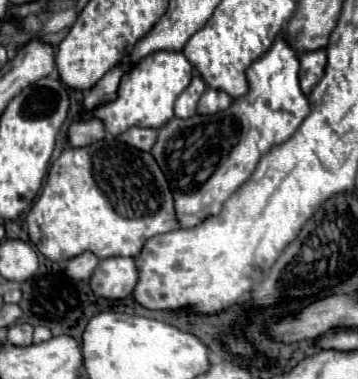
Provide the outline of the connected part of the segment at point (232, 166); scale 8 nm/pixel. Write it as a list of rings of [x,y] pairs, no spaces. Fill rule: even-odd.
[[[277,38],[275,44],[255,60],[247,70],[247,82],[249,92],[241,98],[237,98],[225,112],[217,112],[213,116],[191,116],[187,120],[171,118],[165,126],[159,128],[159,138],[151,150],[155,156],[159,168],[167,176],[167,182],[173,192],[175,200],[175,214],[181,228],[193,228],[207,220],[209,216],[215,216],[221,212],[223,202],[233,196],[253,174],[257,162],[277,144],[287,142],[293,132],[299,128],[299,124],[309,114],[309,100],[303,96],[299,88],[299,60],[297,52],[287,46],[283,38]]]

